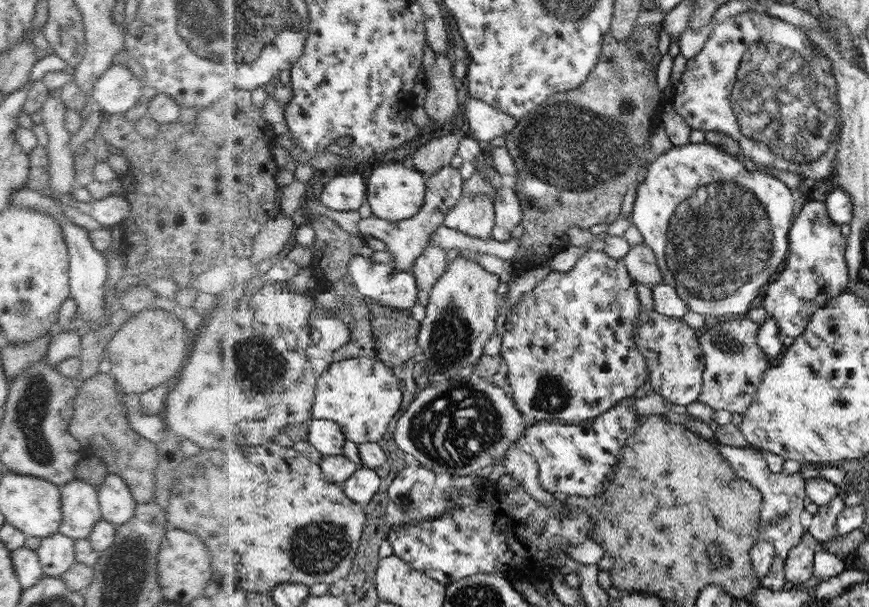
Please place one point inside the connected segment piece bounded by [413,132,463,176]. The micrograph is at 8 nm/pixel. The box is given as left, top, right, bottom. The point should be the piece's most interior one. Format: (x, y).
(437, 154)

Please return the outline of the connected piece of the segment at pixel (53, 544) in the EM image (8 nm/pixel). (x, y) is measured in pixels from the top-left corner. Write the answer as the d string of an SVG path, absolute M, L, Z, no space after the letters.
M60 532L41 538L36 550L44 574L60 577L75 564L74 539Z

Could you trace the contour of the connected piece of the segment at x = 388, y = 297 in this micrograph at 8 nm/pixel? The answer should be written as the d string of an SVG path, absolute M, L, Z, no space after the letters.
M362 255L352 259L349 272L362 295L386 307L409 312L419 303L421 290L415 274L398 271L390 263L376 263Z

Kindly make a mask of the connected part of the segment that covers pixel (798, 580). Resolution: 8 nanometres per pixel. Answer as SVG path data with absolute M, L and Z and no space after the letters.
M810 533L804 534L800 545L796 546L784 561L786 580L799 586L803 582L812 582L816 552L821 552L820 540L816 540Z

